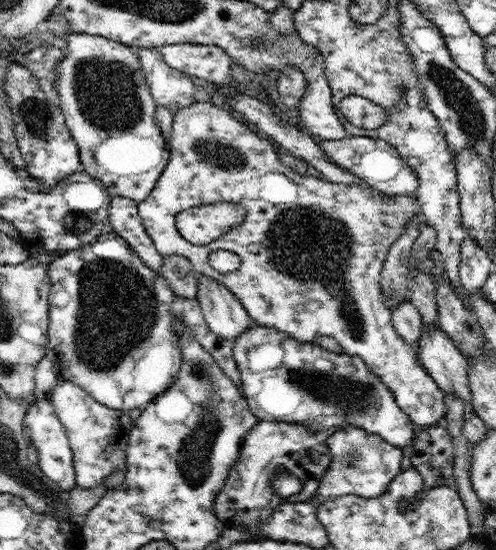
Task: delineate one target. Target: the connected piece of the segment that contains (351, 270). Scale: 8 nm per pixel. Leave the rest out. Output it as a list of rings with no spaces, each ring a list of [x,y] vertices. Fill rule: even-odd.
[[[218,100],[197,101],[176,112],[167,143],[169,160],[154,189],[143,202],[138,202],[139,216],[157,251],[164,258],[170,255],[186,257],[198,275],[223,282],[257,325],[281,330],[299,342],[311,342],[317,336],[336,338],[342,352],[364,360],[414,424],[428,427],[445,423],[445,393],[419,364],[416,357],[418,345],[407,344],[396,333],[392,311],[387,309],[381,290],[381,272],[389,250],[402,238],[407,222],[419,213],[416,197],[386,195],[367,183],[347,185],[300,175],[281,163],[280,150],[272,140],[261,137],[260,132],[251,131],[229,114]],[[218,201],[243,204],[245,220],[209,244],[198,246],[186,242],[175,227],[175,215],[192,206]],[[217,250],[237,254],[241,260],[238,271],[226,274],[215,271],[210,266],[210,255]]]

